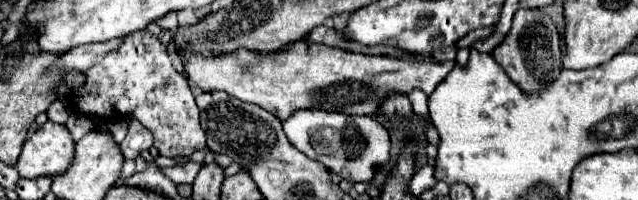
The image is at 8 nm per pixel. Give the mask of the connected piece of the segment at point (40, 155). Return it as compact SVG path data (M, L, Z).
M45 122L23 142L17 172L21 178L57 176L71 166L73 154L75 142L69 130L61 124Z

